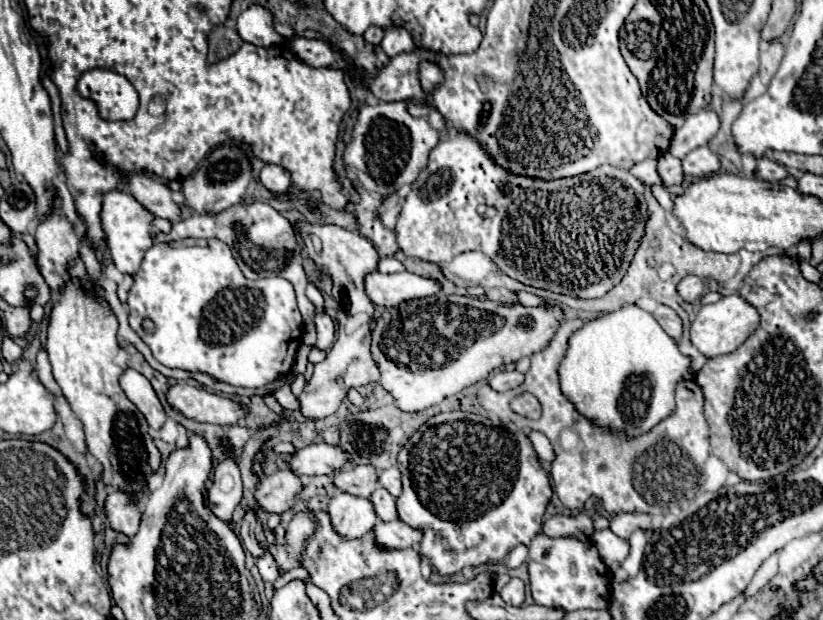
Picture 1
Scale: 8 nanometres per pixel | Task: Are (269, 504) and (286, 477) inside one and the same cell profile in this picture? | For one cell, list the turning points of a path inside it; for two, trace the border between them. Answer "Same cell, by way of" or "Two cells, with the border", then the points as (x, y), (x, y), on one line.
Same cell, by way of (277, 501)

